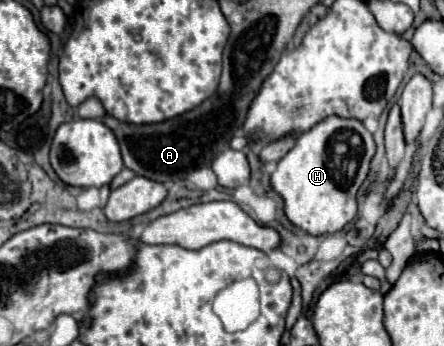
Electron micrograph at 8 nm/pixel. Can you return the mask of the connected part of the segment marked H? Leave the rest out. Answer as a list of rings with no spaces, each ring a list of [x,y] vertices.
[[[326,118],[326,122],[320,122],[318,126],[314,126],[314,130],[308,130],[306,134],[300,134],[296,138],[294,148],[278,162],[278,168],[270,178],[270,186],[282,196],[284,214],[296,228],[304,230],[310,236],[334,234],[340,232],[350,220],[354,220],[358,212],[356,194],[370,174],[370,162],[374,154],[376,144],[362,122],[354,118]]]

